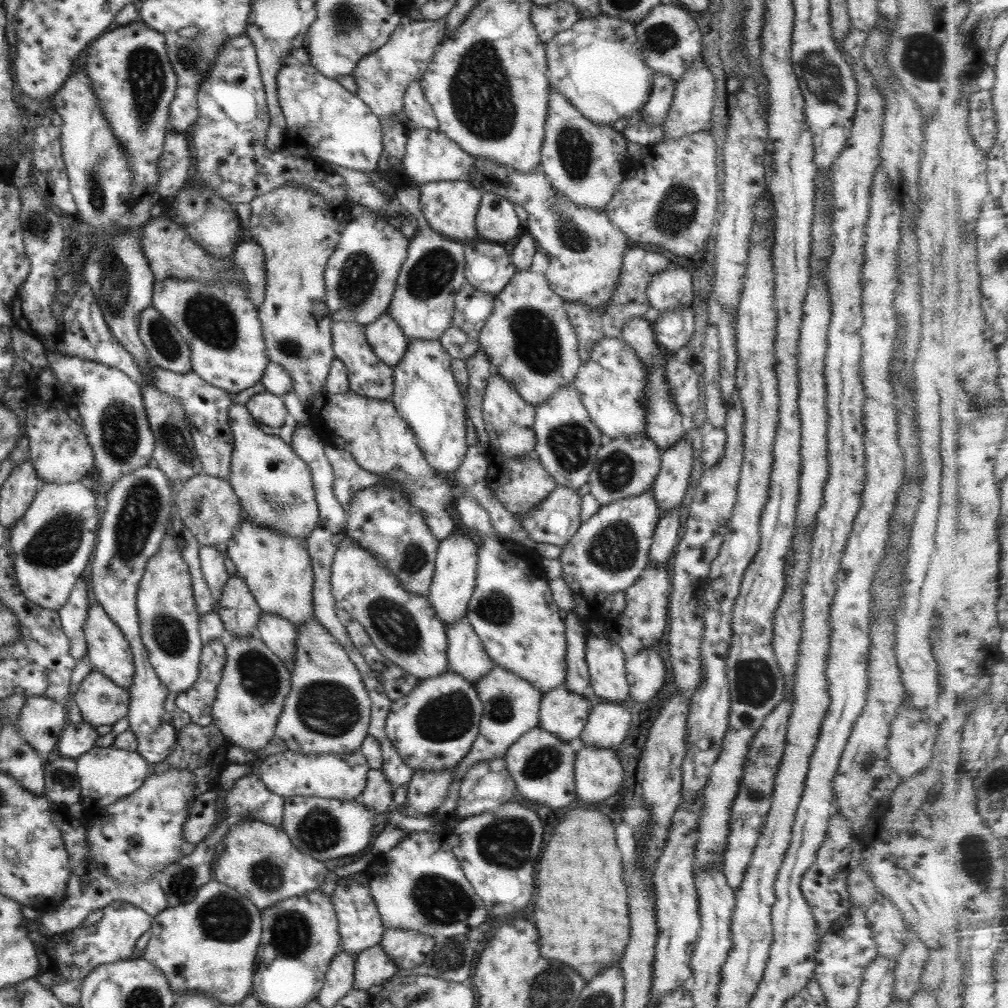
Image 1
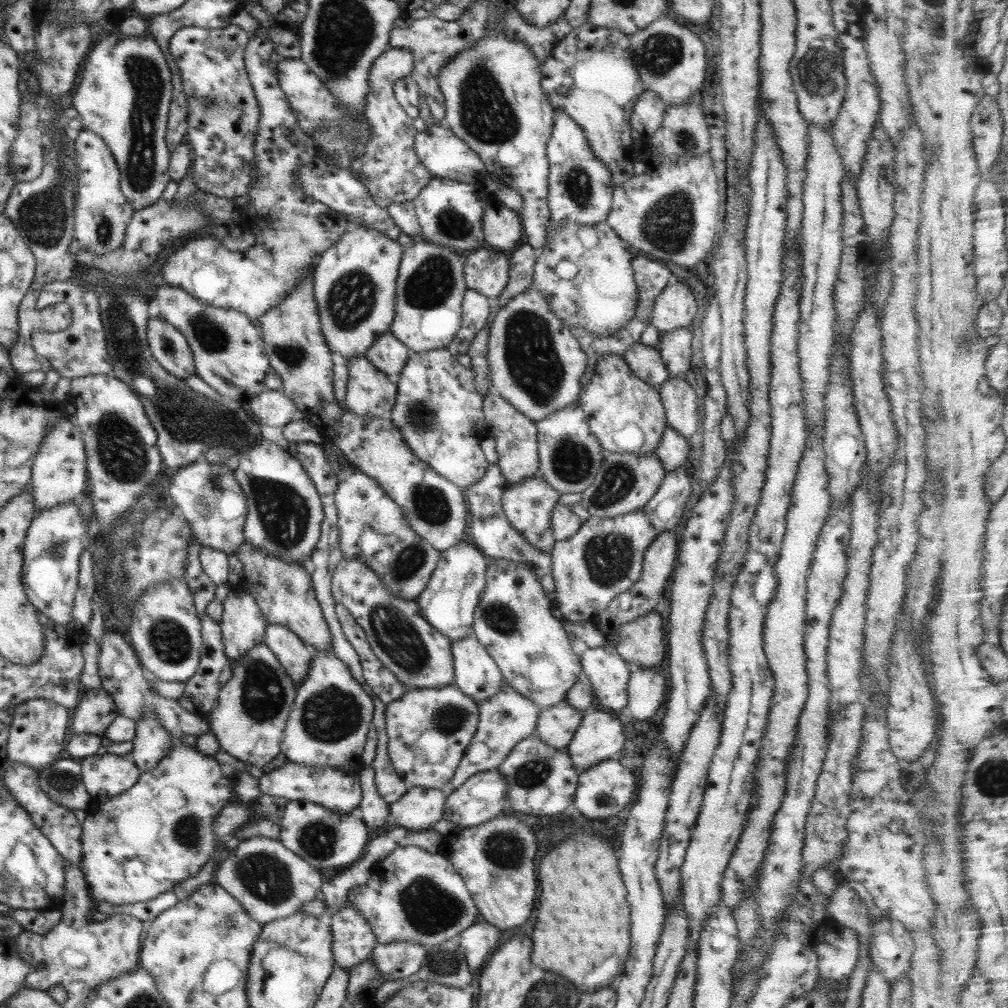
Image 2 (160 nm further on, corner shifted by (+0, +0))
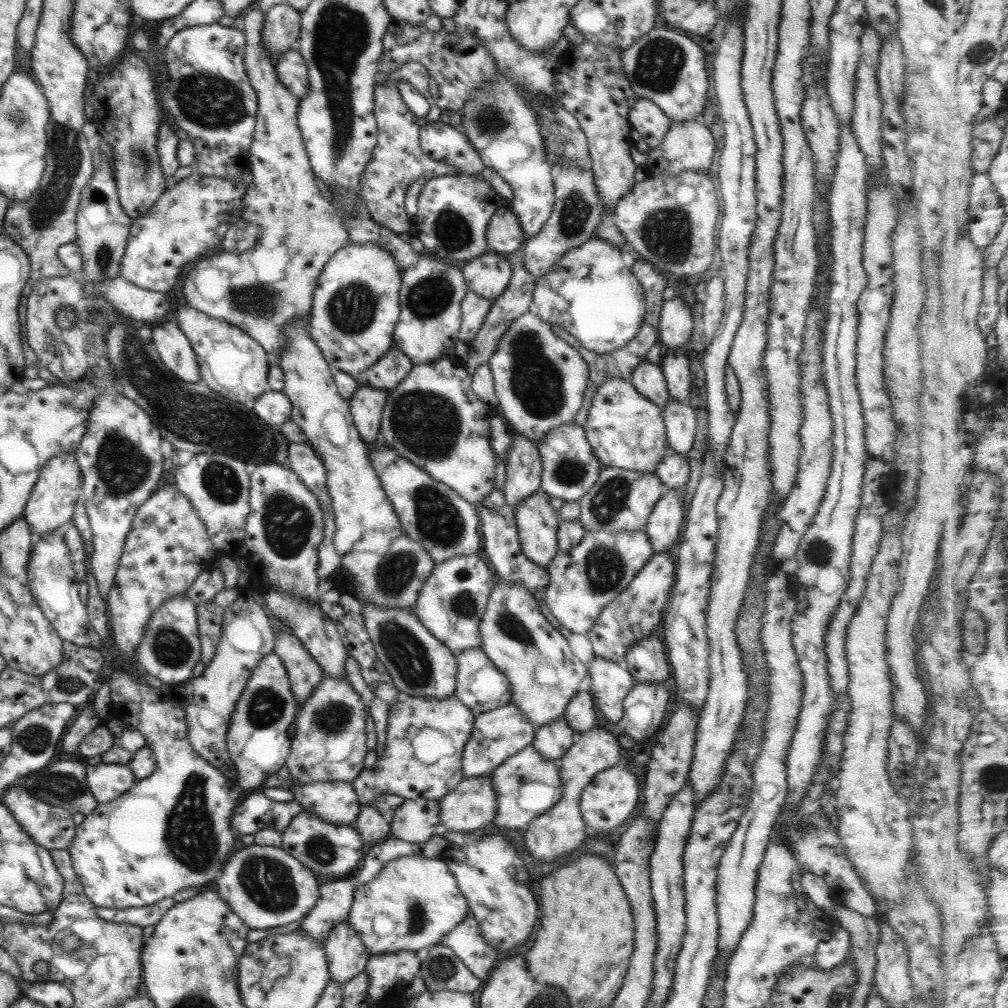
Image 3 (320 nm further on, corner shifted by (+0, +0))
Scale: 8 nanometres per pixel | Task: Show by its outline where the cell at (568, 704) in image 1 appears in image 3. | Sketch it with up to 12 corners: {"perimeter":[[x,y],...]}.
{"perimeter":[[562,716],[536,729],[531,745],[558,761],[576,732]]}

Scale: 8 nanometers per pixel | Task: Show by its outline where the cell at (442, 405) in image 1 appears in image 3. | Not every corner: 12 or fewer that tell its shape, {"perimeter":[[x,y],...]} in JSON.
{"perimeter":[[456,358],[414,364],[380,438],[480,504],[493,406]]}

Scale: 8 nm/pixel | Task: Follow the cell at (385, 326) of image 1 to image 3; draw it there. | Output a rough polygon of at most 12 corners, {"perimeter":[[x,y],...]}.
{"perimeter":[[396,346],[356,377],[358,384],[392,390],[413,362]]}

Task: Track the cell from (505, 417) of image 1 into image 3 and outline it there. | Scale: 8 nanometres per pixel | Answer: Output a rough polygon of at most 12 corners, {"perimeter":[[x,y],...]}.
{"perimeter":[[511,428],[503,493],[515,508],[541,490],[538,447]]}

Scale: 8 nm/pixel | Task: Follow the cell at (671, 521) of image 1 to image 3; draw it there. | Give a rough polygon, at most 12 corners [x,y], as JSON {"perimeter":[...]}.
{"perimeter":[[674,551],[654,552],[588,634],[595,656],[625,656],[662,621]]}

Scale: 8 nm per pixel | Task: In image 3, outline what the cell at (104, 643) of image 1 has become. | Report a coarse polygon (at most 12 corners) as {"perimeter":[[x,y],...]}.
{"perimeter":[[121,660],[118,725],[157,767],[67,850],[90,902],[212,886],[242,794],[192,748],[173,693]]}

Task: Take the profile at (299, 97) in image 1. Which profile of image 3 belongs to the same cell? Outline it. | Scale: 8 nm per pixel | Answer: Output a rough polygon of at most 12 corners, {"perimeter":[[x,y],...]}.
{"perimeter":[[294,47],[278,56],[280,82],[298,98],[309,91],[306,61]]}

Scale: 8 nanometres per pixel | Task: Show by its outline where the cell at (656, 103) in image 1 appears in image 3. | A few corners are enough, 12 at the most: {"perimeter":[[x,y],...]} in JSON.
{"perimeter":[[647,98],[628,120],[650,149],[661,145],[672,123]]}

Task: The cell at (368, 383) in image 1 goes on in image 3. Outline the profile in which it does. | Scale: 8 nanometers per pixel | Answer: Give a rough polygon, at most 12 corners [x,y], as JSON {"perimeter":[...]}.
{"perimeter":[[358,384],[348,400],[366,445],[380,438],[389,392]]}

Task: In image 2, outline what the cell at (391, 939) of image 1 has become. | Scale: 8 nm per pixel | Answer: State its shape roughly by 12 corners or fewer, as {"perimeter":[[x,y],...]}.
{"perimeter":[[378,943],[371,961],[385,980],[422,968],[428,946]]}

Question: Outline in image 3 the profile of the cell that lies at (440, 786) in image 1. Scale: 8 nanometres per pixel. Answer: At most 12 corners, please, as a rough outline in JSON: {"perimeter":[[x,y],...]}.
{"perimeter":[[405,800],[391,836],[423,843],[434,836],[440,802]]}

